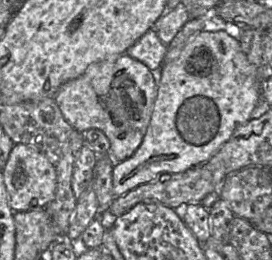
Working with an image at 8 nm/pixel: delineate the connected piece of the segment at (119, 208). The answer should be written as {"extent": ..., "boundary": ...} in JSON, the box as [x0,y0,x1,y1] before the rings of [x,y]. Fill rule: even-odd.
{"extent":[99,166,227,230],"boundary":[[[197,166],[181,173],[163,174],[158,179],[139,185],[124,195],[114,198],[107,210],[100,213],[99,219],[106,230],[110,229],[111,220],[129,211],[141,202],[160,203],[173,209],[181,209],[189,203],[201,203],[211,192],[218,191],[227,174],[225,169],[210,170]]]}

